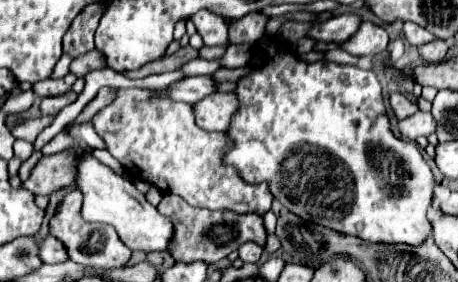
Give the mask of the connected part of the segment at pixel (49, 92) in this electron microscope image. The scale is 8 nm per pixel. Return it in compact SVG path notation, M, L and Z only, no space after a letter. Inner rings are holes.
M68 73L68 75L62 77L62 79L52 79L52 77L48 77L48 79L44 79L44 81L38 81L32 89L34 89L34 93L40 95L40 97L52 97L52 95L62 95L64 91L68 91L74 81L76 81L76 77L74 77L72 73Z

